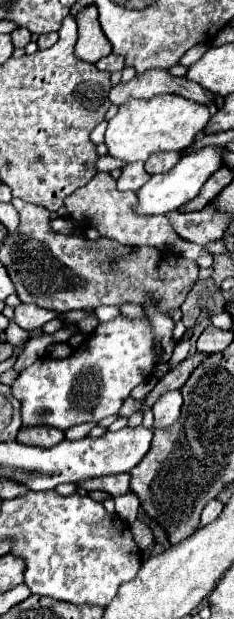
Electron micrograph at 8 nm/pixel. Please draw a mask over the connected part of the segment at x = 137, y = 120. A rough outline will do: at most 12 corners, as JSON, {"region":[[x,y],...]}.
{"region":[[188,98],[128,100],[104,144],[124,164],[182,152],[210,114]]}

